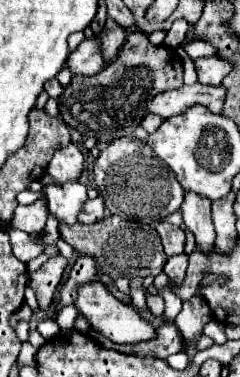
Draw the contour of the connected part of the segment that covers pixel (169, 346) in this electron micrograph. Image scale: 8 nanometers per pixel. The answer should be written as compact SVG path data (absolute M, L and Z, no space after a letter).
M174 322L158 326L158 338L148 340L148 342L138 342L134 346L130 344L120 344L116 346L120 352L126 354L136 354L136 356L154 356L160 360L166 360L170 354L180 352L184 346L184 338L180 338L180 330L176 330Z

